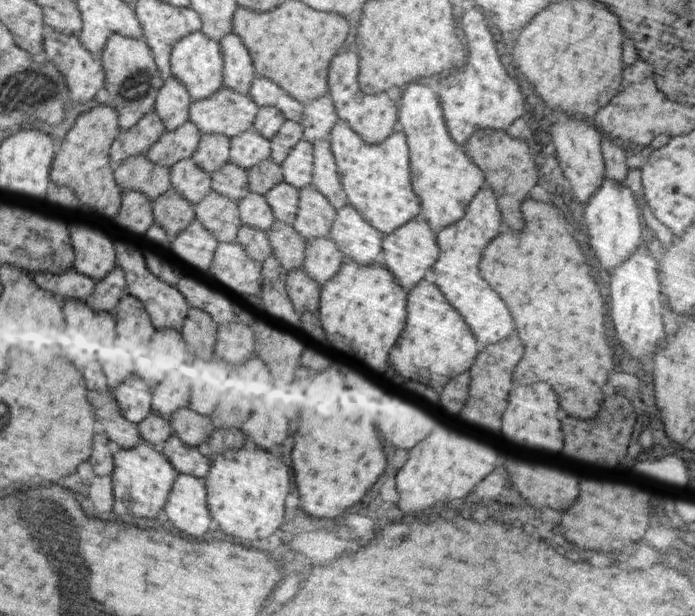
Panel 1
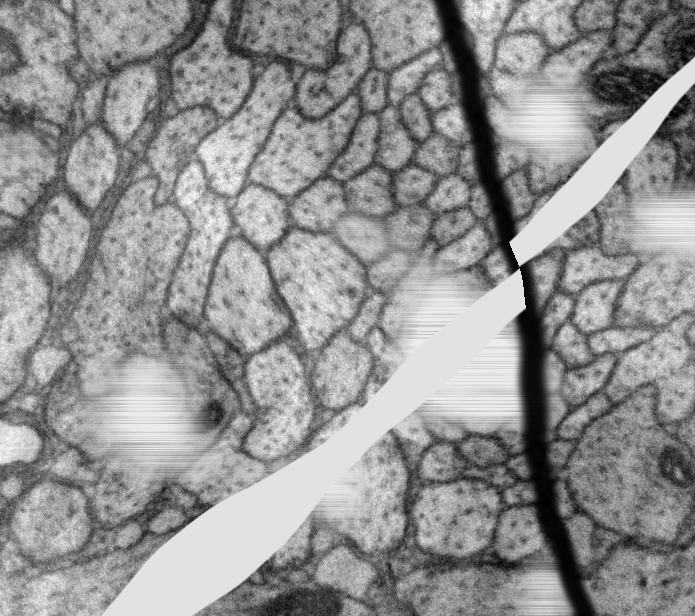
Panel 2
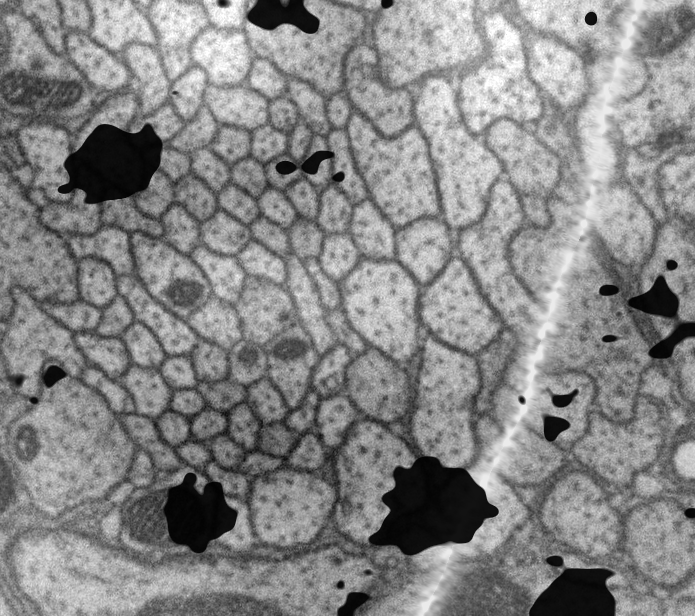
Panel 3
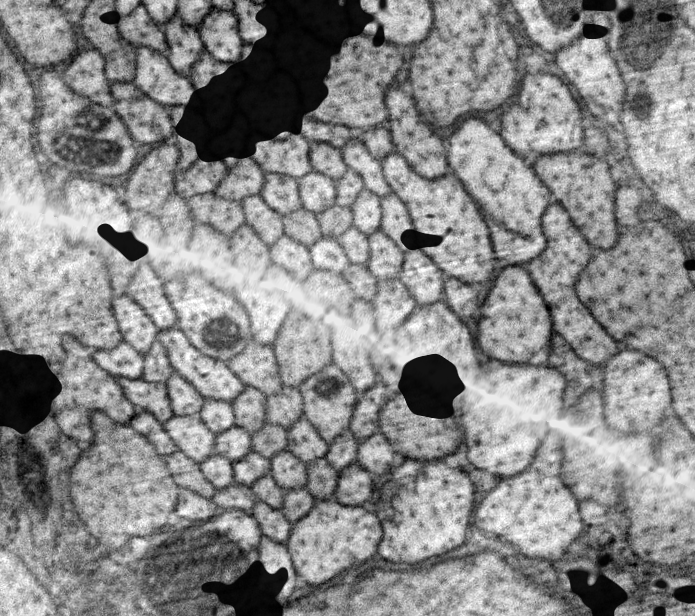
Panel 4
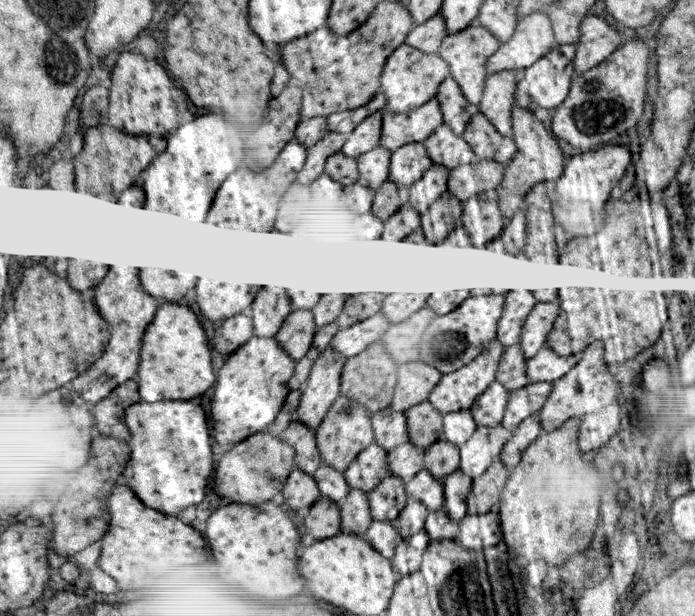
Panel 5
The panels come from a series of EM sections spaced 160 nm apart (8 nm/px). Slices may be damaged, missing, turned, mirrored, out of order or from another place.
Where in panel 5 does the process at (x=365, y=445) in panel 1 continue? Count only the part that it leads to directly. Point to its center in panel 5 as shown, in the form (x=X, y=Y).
(x=254, y=546)

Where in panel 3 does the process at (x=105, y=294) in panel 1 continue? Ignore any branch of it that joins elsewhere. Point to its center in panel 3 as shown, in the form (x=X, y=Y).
(x=116, y=316)

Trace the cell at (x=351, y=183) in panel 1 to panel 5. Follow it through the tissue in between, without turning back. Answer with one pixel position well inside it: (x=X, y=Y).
(x=244, y=215)

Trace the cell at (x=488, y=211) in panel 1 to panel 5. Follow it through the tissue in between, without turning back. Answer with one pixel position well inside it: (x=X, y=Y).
(x=121, y=297)

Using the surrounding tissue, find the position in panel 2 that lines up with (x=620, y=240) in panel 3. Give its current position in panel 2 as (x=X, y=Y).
(x=75, y=222)

